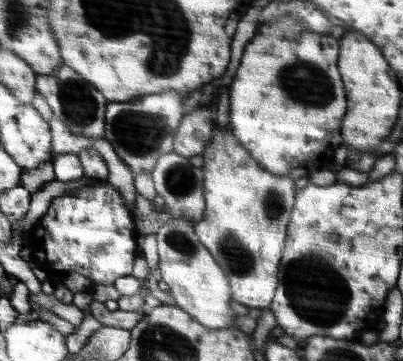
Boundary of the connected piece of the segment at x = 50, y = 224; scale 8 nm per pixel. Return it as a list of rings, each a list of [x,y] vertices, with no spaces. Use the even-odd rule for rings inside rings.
[[[108,182],[103,186],[83,185],[71,194],[52,199],[46,213],[33,221],[33,226],[27,230],[24,246],[31,252],[32,261],[43,265],[49,271],[58,274],[78,272],[90,279],[92,284],[112,284],[121,276],[126,276],[134,268],[136,258],[136,242],[134,242],[134,222],[124,206],[126,199],[120,196]]]

